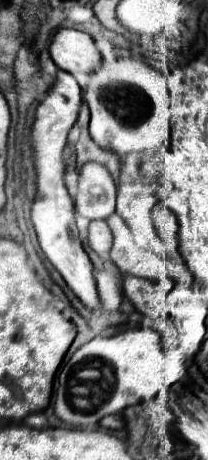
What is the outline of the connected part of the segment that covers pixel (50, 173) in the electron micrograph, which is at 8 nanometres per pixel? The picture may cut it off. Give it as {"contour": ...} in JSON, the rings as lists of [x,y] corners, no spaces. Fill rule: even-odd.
{"contour":[[[57,70],[57,80],[49,88],[45,100],[35,110],[35,120],[31,124],[31,150],[33,150],[33,166],[37,174],[37,194],[31,204],[31,222],[37,232],[39,246],[47,260],[55,266],[55,270],[63,276],[67,286],[75,292],[75,296],[91,310],[99,310],[99,296],[97,286],[93,280],[93,266],[79,242],[79,230],[73,216],[73,200],[67,192],[67,186],[63,182],[65,176],[65,164],[63,164],[63,148],[67,144],[67,134],[71,126],[77,120],[77,112],[81,106],[81,90],[77,80],[65,72]]]}

